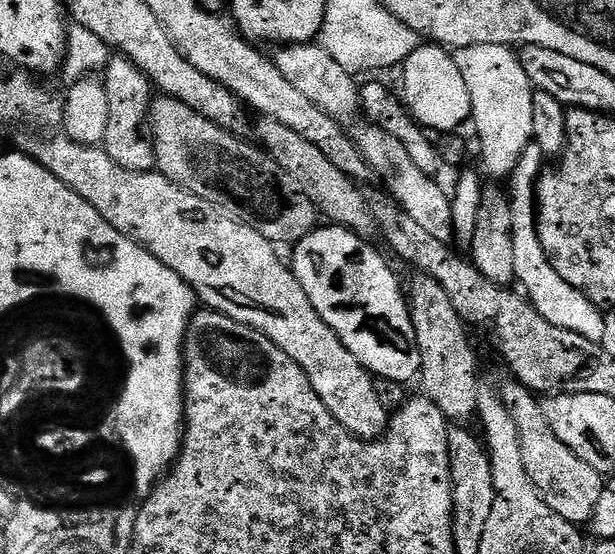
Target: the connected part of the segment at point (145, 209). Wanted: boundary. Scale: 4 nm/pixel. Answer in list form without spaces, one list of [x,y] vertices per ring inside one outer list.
[[[67,135],[49,137],[52,138],[42,142],[34,150],[39,165],[44,165],[46,171],[50,171],[62,183],[66,183],[70,191],[82,195],[82,199],[86,199],[86,203],[90,203],[90,207],[94,207],[94,211],[98,211],[98,215],[102,215],[102,219],[106,219],[106,223],[110,223],[114,231],[126,235],[131,241],[150,251],[150,255],[166,263],[166,267],[177,273],[207,308],[217,309],[219,313],[225,313],[238,323],[254,327],[254,331],[266,335],[266,339],[282,347],[282,351],[286,351],[286,355],[290,355],[290,359],[294,359],[294,363],[298,363],[298,367],[306,371],[310,387],[318,391],[330,415],[334,415],[334,419],[342,423],[342,427],[346,427],[348,433],[353,433],[361,441],[375,441],[384,436],[388,429],[390,410],[382,407],[382,399],[378,399],[372,374],[362,367],[362,363],[358,363],[358,359],[354,359],[354,355],[350,355],[342,339],[338,339],[338,335],[334,335],[334,331],[325,323],[322,315],[314,311],[310,295],[306,295],[304,285],[298,283],[296,274],[286,264],[285,258],[283,261],[276,254],[278,249],[273,242],[254,231],[254,227],[246,227],[215,205],[206,203],[198,199],[198,195],[178,187],[159,171],[126,171],[126,167],[118,167],[118,163],[114,163],[114,159],[110,159],[110,155],[106,155],[102,147],[71,141]]]

